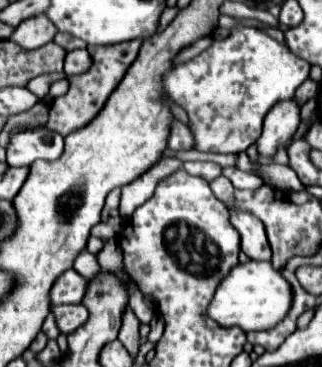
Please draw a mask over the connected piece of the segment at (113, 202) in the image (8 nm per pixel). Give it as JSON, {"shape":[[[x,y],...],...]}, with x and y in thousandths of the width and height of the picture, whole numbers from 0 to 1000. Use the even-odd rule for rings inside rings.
{"shape":[[[360,512],[360,518],[348,518],[348,523],[342,523],[342,529],[335,529],[329,537],[326,559],[314,586],[317,605],[329,602],[342,591],[335,578],[345,569],[366,567],[366,556],[373,556],[373,523],[379,523],[379,518],[373,518],[373,512]]]}

